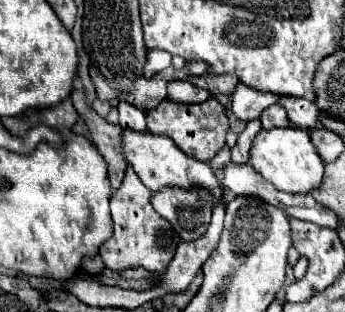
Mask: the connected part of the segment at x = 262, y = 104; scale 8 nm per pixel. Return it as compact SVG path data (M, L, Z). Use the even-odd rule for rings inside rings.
M238 83L236 89L232 91L230 95L230 107L232 107L232 113L242 119L242 121L252 121L252 119L258 119L260 113L278 103L278 95L272 95L272 93L266 93L266 91L258 91L254 87L248 87L244 83Z

